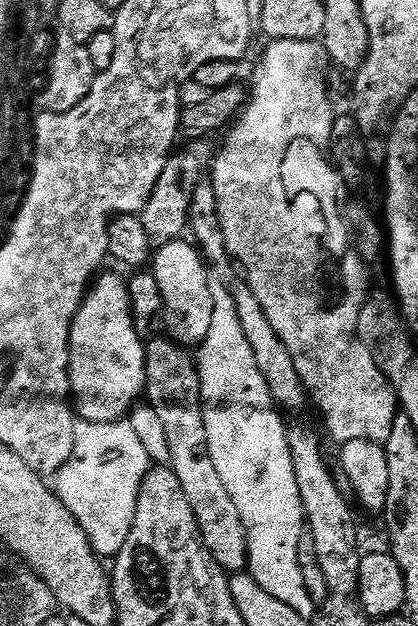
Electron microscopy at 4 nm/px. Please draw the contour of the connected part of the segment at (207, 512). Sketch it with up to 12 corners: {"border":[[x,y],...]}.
{"border":[[146,342],[146,404],[223,572],[247,569],[247,528],[213,467],[199,366]]}

